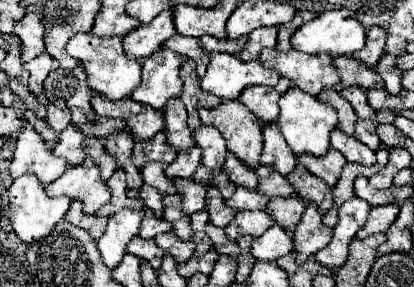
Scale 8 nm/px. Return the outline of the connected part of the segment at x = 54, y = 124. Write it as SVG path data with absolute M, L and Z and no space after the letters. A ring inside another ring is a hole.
M39 95L37 99L39 99L39 101L45 101L45 107L47 107L47 117L45 117L45 121L49 123L49 127L51 127L53 131L63 131L63 129L71 123L71 111L69 111L69 109L59 109L59 107L51 105L45 95Z

